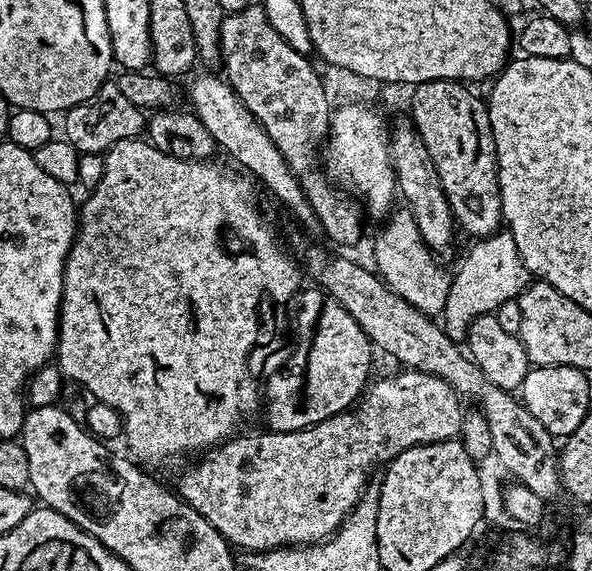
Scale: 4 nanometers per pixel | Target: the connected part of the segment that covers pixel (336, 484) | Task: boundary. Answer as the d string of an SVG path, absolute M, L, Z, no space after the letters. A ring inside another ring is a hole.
M402 370L399 376L386 376L372 384L363 391L352 410L313 424L311 428L295 432L262 430L262 433L254 432L251 436L238 434L223 440L209 449L195 468L183 470L176 485L178 495L209 522L227 544L235 549L243 548L246 554L325 541L354 511L366 491L366 475L377 464L385 465L404 449L417 444L434 444L438 440L453 440L456 436L459 401L452 385L439 376Z

